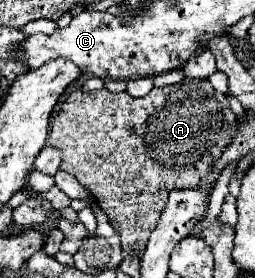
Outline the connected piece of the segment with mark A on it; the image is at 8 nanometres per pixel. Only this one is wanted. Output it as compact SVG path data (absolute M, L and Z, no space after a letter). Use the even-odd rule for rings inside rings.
M184 78L172 86L152 88L144 98L132 98L126 92L112 94L106 88L84 92L78 86L58 104L48 144L62 150L60 170L72 174L108 216L122 240L122 256L142 256L148 234L156 228L168 194L182 188L200 188L200 180L212 170L212 164L216 164L224 148L228 148L232 136L236 136L236 128L236 116L230 110L228 96L216 92L206 78Z

